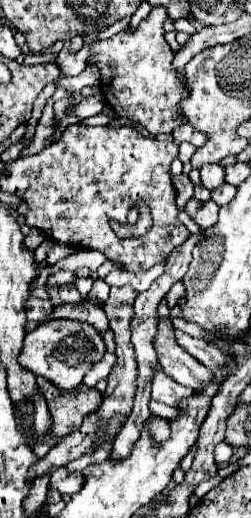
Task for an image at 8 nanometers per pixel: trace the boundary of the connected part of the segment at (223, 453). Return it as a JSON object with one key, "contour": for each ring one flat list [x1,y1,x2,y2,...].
{"contour":[[219,442,215,446,215,460,217,464,223,464,223,462,229,462,233,456,233,448,227,444,227,442]]}

